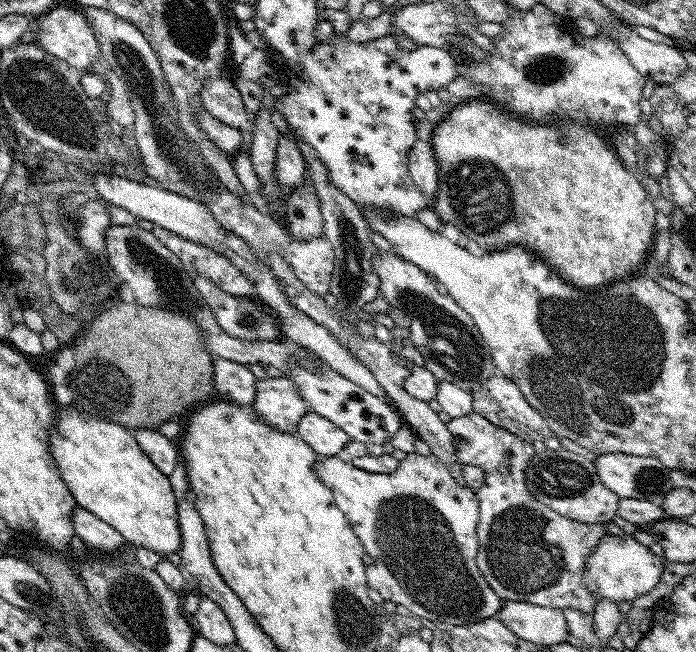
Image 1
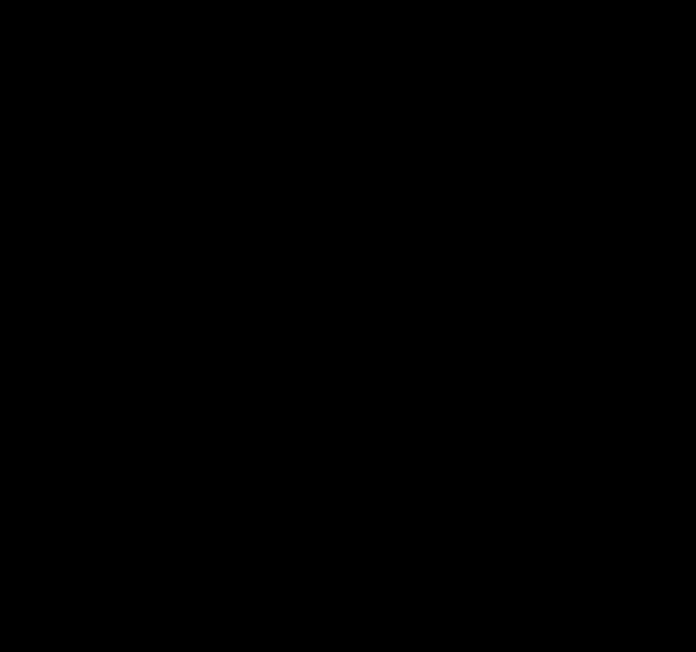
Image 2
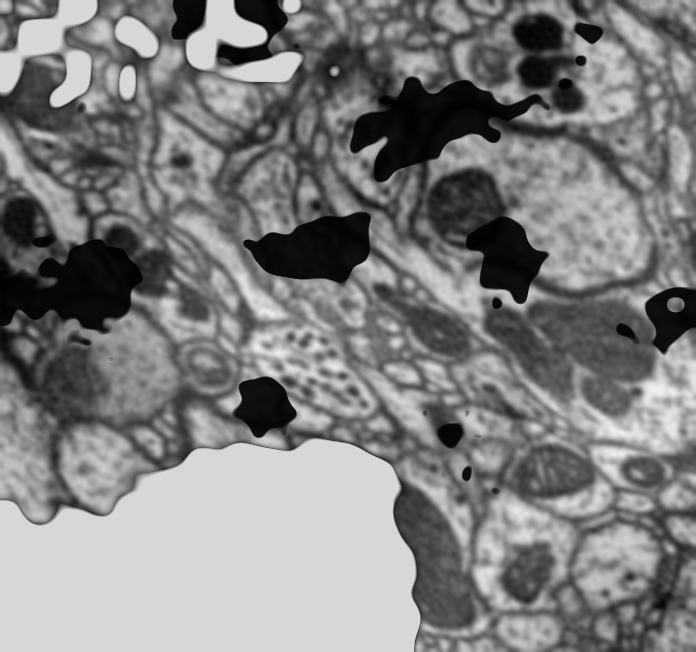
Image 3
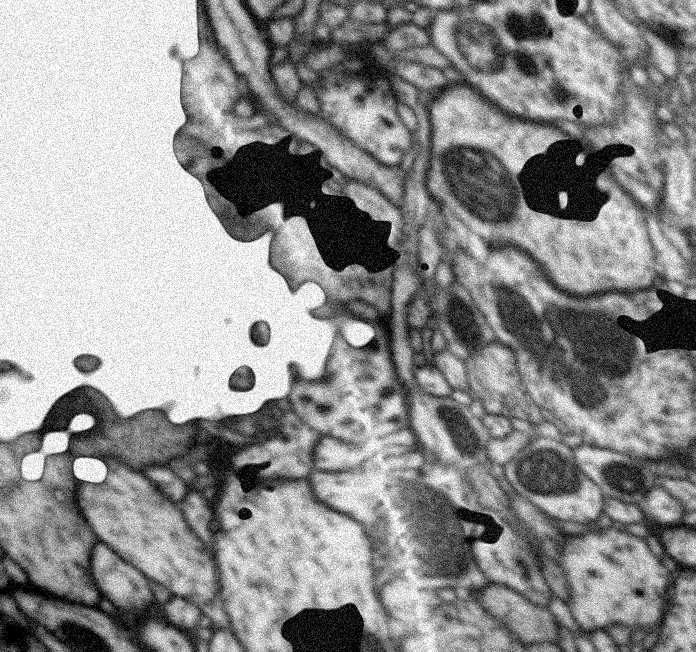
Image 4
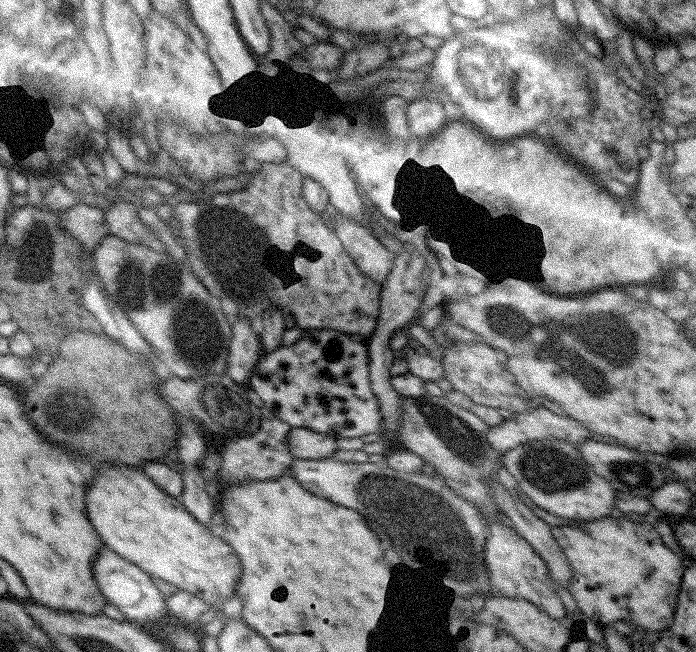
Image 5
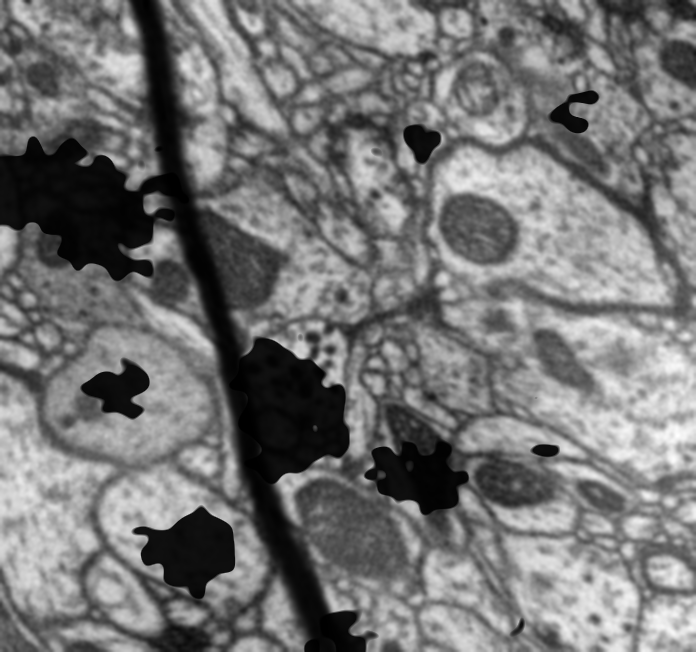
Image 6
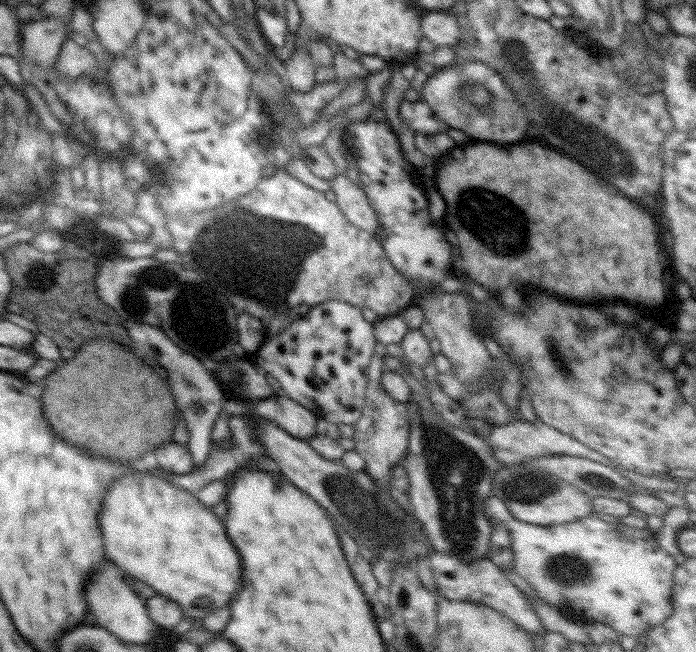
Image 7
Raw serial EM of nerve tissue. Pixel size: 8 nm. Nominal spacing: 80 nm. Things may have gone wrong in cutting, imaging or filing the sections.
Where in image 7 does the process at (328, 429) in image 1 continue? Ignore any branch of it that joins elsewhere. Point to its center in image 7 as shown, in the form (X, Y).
(281, 412)

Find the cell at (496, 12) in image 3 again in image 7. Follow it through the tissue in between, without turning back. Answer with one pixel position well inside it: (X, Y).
(442, 28)

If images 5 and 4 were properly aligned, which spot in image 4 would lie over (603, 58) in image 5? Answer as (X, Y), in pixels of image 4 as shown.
(619, 53)

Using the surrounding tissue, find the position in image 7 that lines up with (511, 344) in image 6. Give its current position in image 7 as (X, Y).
(525, 348)

